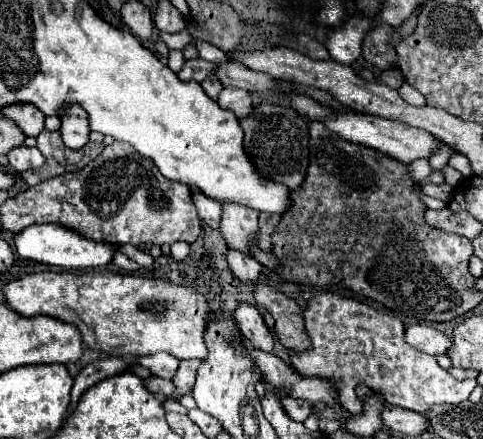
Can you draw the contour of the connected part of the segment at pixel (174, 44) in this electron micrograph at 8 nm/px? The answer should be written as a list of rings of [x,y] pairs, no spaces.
[[[187,29],[179,33],[174,33],[172,36],[168,33],[166,35],[166,44],[170,50],[182,50],[185,45],[189,44],[192,41],[192,37],[189,34]]]

